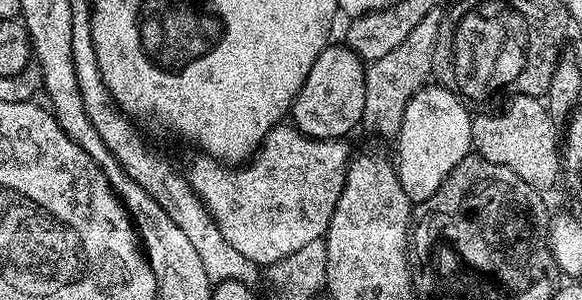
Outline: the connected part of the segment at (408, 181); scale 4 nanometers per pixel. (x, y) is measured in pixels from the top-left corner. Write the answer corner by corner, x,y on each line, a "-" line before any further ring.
429,83
414,95
406,107
398,136
395,138
396,174
402,183
402,191
413,203
422,203
442,187
446,175
473,152
472,119
469,106
443,84

